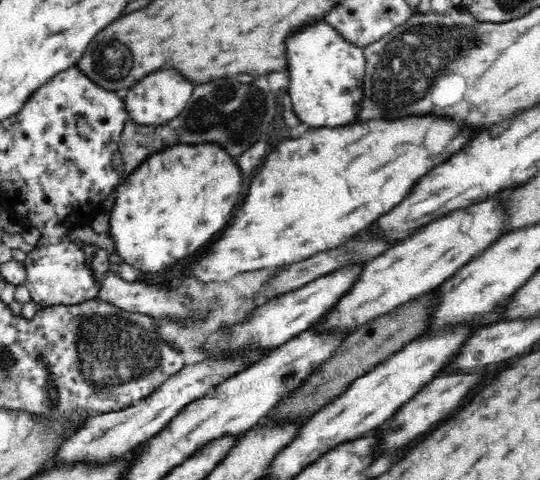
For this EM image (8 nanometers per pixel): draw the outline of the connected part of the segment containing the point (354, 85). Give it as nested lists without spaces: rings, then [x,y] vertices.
[[[326,20],[306,23],[286,41],[288,95],[298,119],[310,127],[338,127],[350,123],[362,97],[366,62],[364,50],[346,41]]]

